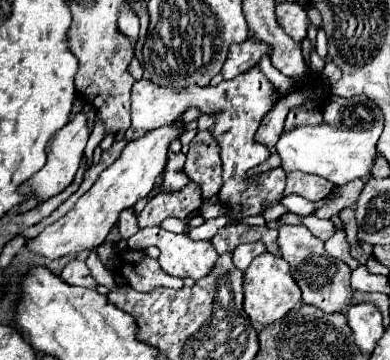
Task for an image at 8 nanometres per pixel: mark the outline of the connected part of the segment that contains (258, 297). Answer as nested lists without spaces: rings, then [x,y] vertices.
[[[263,253],[259,255],[249,269],[245,271],[245,301],[243,301],[243,309],[251,319],[251,325],[261,331],[263,327],[279,321],[281,317],[285,317],[299,301],[301,301],[301,291],[299,285],[295,283],[295,279],[289,273],[289,263],[279,257],[279,255],[271,255],[271,253]]]

